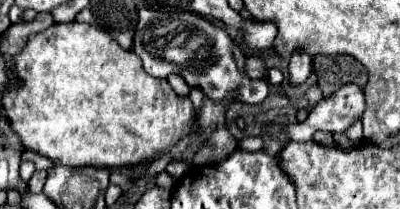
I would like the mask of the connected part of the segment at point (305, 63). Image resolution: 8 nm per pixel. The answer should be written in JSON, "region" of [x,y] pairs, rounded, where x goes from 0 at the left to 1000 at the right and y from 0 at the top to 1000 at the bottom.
{"region":[[[735,244],[725,273],[725,388],[755,397],[780,340],[780,263],[770,244]]]}

